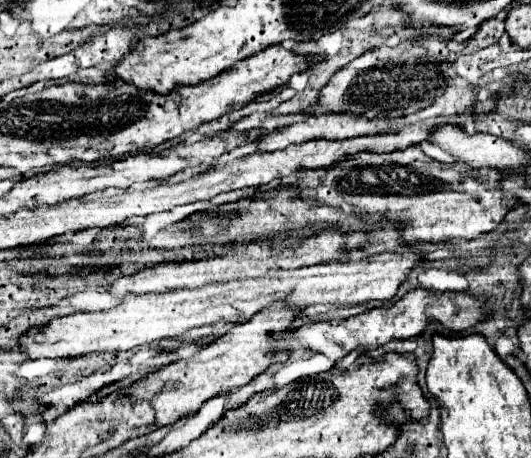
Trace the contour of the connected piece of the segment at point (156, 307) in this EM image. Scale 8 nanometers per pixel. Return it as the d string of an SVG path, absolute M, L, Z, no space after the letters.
M408 250L404 254L382 252L362 260L336 260L282 272L280 277L262 276L234 278L228 282L214 282L202 288L168 290L162 294L134 296L110 310L70 314L50 320L46 326L30 328L20 336L20 348L30 360L38 358L66 358L86 356L92 352L122 352L134 346L150 344L164 338L180 336L192 328L214 324L218 320L232 322L236 318L250 318L276 301L284 300L298 308L316 304L364 304L370 300L392 300L398 286L406 282L410 270L420 266L424 256Z

